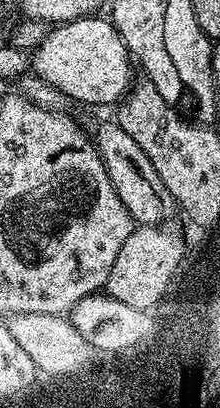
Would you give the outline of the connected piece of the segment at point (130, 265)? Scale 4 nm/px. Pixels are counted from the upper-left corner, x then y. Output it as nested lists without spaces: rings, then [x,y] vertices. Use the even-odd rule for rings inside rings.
[[[143,225],[134,228],[128,239],[124,239],[124,247],[120,247],[120,255],[116,255],[116,263],[112,263],[112,271],[104,286],[107,294],[130,307],[145,311],[154,309],[153,305],[165,295],[182,261],[181,239],[164,228]]]

